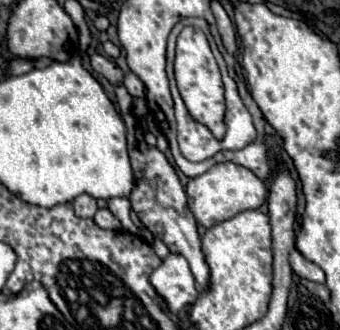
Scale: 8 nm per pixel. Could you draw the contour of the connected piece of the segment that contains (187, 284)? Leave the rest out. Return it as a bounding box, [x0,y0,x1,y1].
[151,253,199,313]

